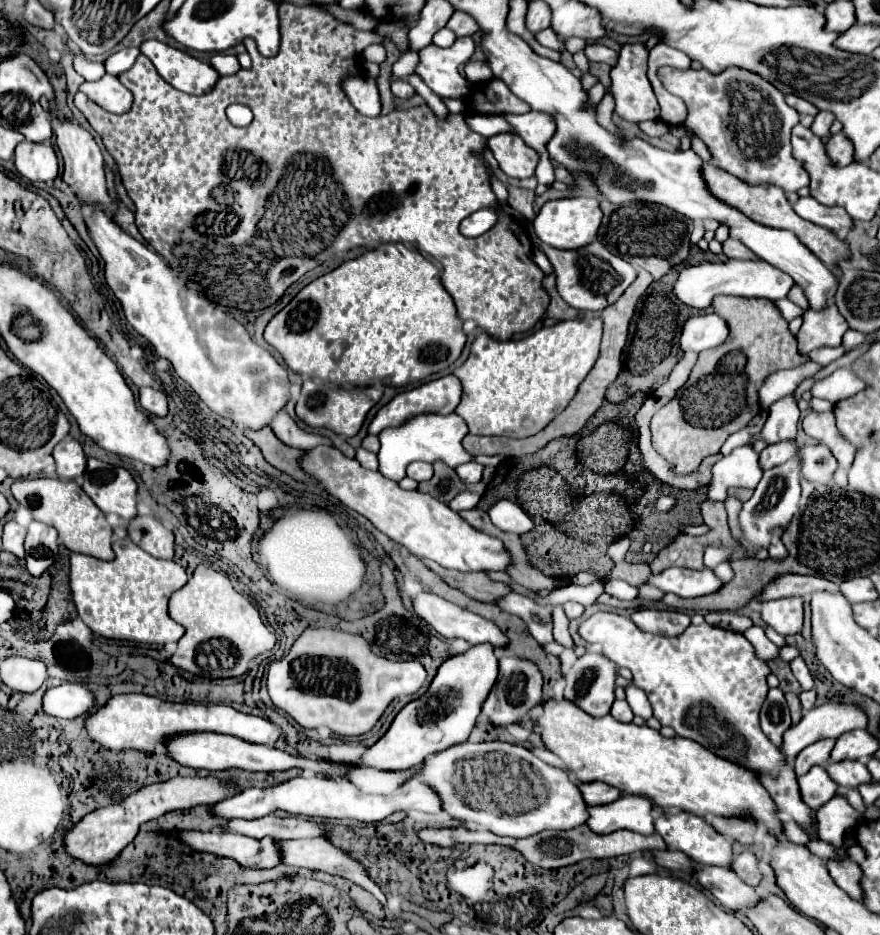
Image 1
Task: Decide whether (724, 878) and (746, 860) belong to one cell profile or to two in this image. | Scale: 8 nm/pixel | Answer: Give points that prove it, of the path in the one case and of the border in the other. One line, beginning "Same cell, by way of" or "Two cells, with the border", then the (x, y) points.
Two cells, with the border (730, 867), (745, 884), (756, 887)

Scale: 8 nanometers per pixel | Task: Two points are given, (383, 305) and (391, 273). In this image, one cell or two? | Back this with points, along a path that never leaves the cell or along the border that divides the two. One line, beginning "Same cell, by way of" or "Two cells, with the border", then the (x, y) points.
Same cell, by way of (390, 292)

